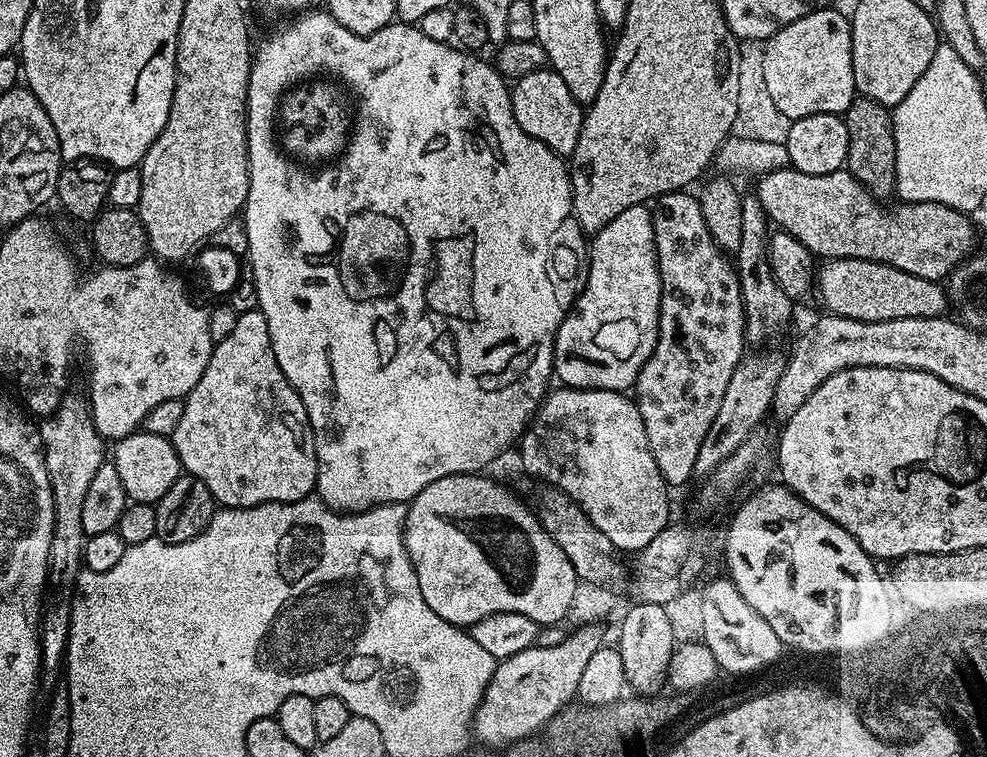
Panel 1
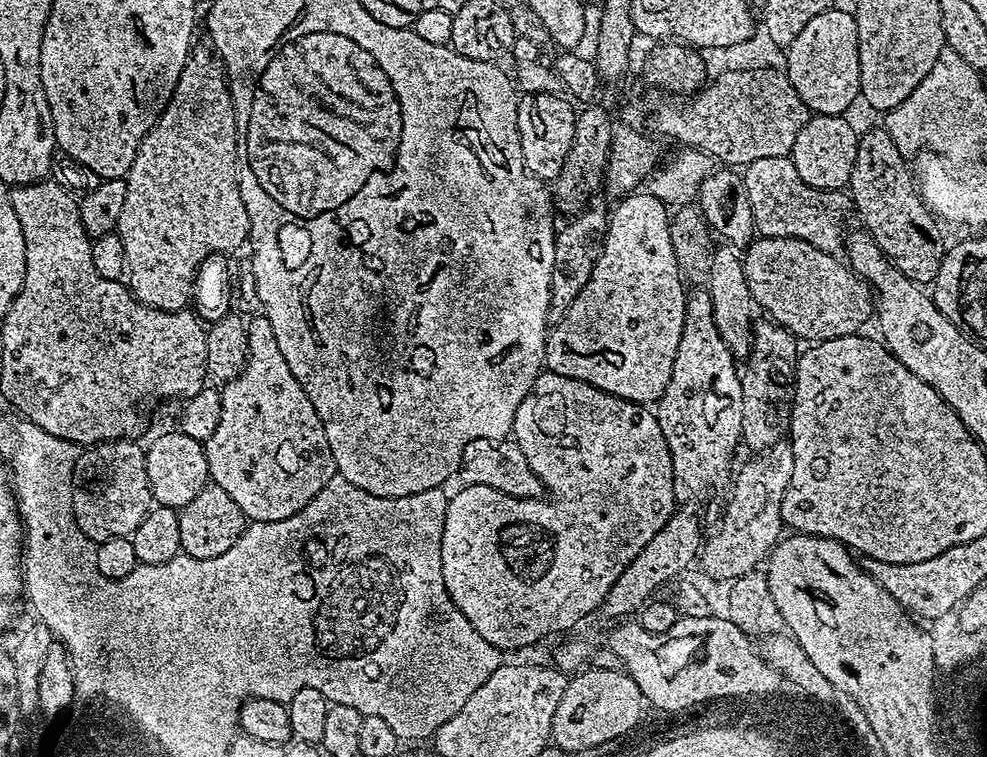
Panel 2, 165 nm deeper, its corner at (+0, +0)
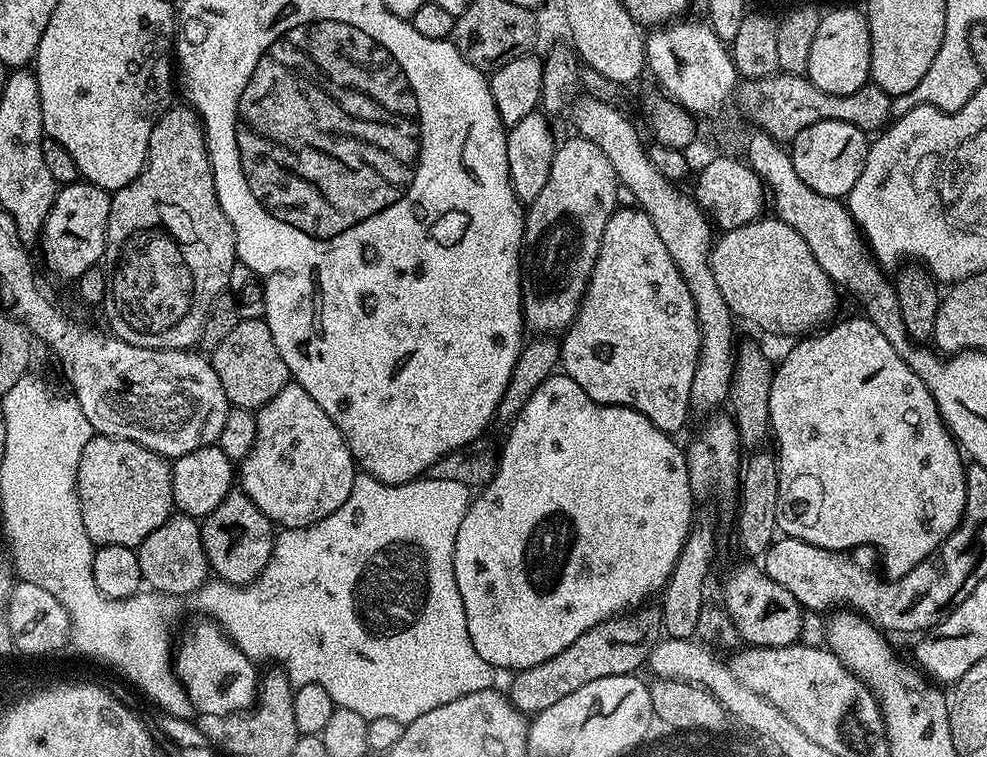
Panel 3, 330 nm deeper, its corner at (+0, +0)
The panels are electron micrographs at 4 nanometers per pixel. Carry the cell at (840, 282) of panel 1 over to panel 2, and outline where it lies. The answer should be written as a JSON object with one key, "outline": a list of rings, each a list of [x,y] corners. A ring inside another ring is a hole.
{"outline":[[[766,236],[753,239],[743,253],[744,273],[750,286],[750,294],[757,305],[765,308],[767,315],[783,326],[801,341],[819,342],[833,340],[839,336],[850,336],[861,331],[860,328],[874,316],[874,293],[871,284],[857,276],[843,259],[833,253],[823,252],[810,242],[794,238]]]}

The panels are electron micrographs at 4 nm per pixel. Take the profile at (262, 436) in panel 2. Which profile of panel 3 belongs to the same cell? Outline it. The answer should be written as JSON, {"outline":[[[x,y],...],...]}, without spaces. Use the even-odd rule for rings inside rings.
{"outline":[[[289,382],[270,401],[261,406],[255,413],[256,437],[254,446],[244,455],[238,464],[238,488],[245,492],[272,519],[273,525],[281,529],[308,528],[322,518],[334,514],[346,498],[350,498],[350,490],[358,475],[358,465],[352,458],[352,451],[342,438],[338,426],[330,422],[330,414],[302,390],[302,386]]]}

